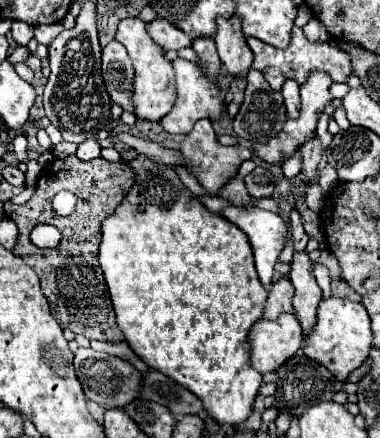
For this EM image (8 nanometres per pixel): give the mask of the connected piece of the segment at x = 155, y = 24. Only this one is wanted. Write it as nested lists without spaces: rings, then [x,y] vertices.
[[[156,18],[156,20],[148,22],[146,26],[148,26],[148,32],[150,32],[152,40],[154,40],[160,48],[164,48],[164,50],[180,50],[180,48],[192,44],[192,40],[190,40],[182,30],[174,28],[174,26],[172,26],[170,22],[166,22],[166,20]]]

